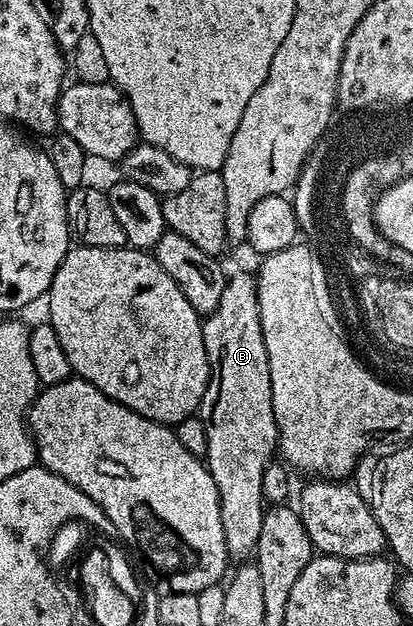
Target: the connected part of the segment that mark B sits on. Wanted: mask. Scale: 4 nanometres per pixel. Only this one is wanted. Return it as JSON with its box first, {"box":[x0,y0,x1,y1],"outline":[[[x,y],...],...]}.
{"box":[198,274,279,561],"outline":[[[232,274],[230,278],[228,278],[227,284],[225,285],[225,293],[221,293],[221,303],[217,305],[217,309],[213,309],[211,315],[203,319],[203,340],[205,341],[205,353],[209,357],[209,365],[211,366],[211,380],[207,383],[203,403],[198,410],[198,414],[205,417],[205,422],[207,424],[207,453],[205,462],[209,473],[213,477],[213,485],[217,485],[217,497],[221,503],[221,525],[225,529],[227,558],[231,561],[247,561],[254,556],[255,546],[261,537],[261,521],[263,520],[263,512],[265,510],[265,500],[261,493],[261,477],[265,473],[265,469],[273,462],[273,456],[276,454],[279,445],[279,430],[277,429],[277,421],[273,417],[273,397],[271,396],[271,382],[269,381],[269,365],[271,364],[271,359],[267,356],[265,337],[261,333],[257,279],[254,274]]]}

